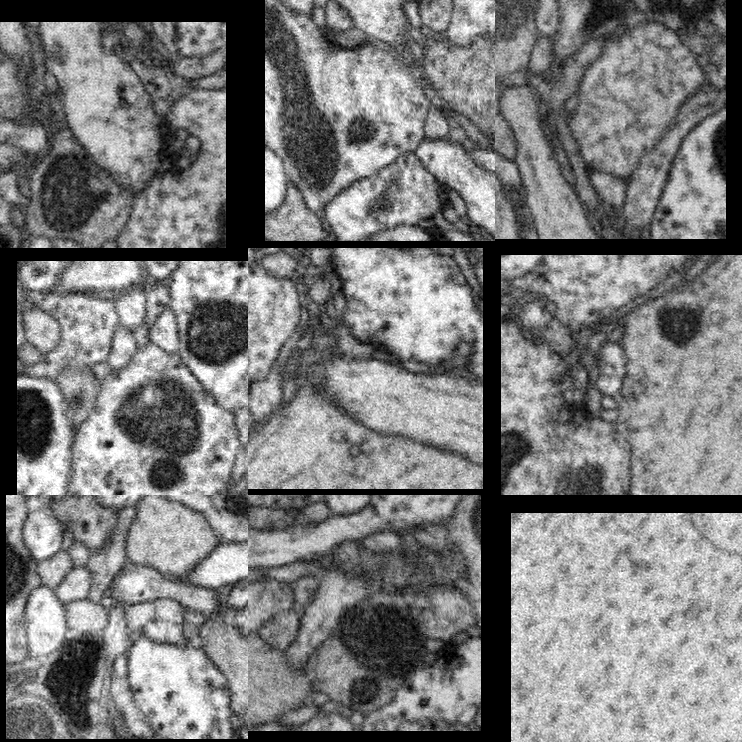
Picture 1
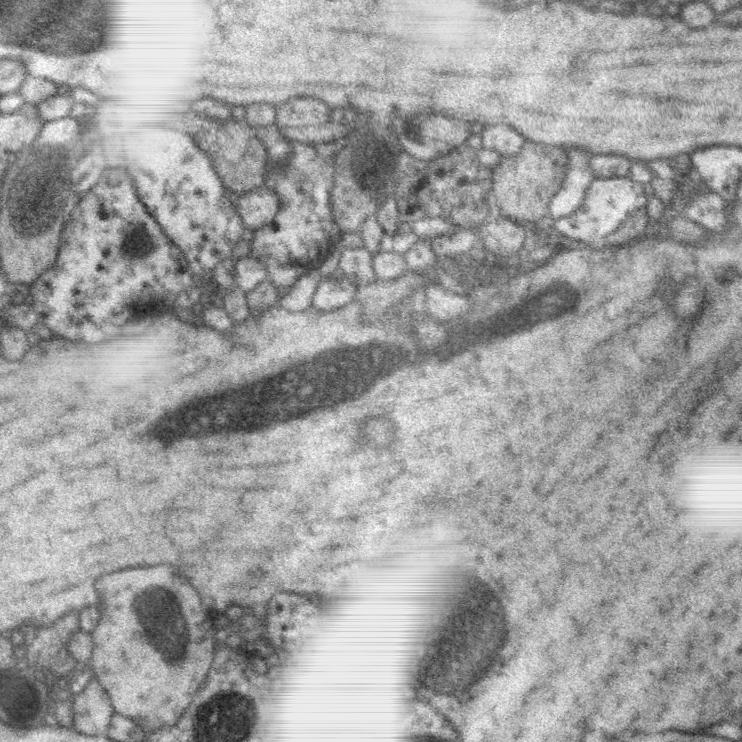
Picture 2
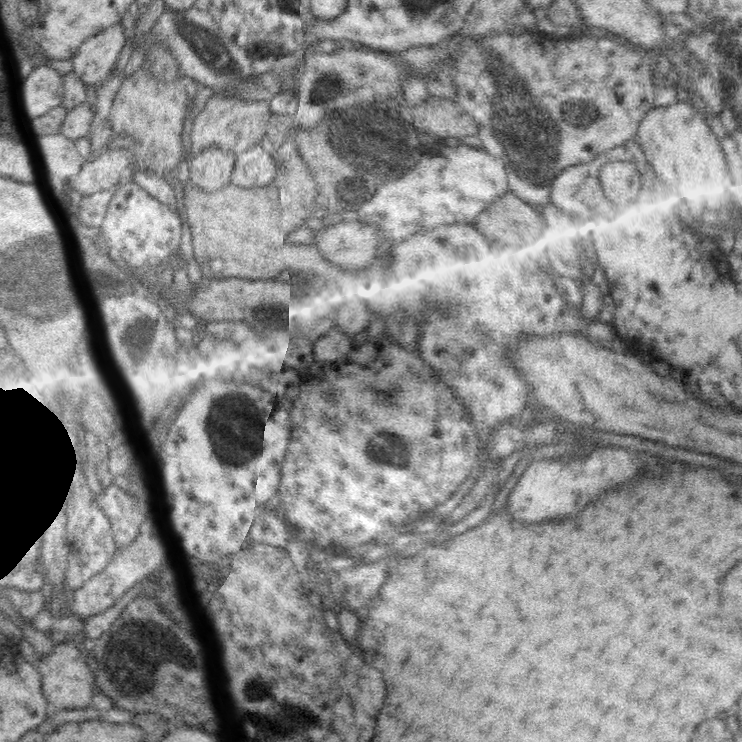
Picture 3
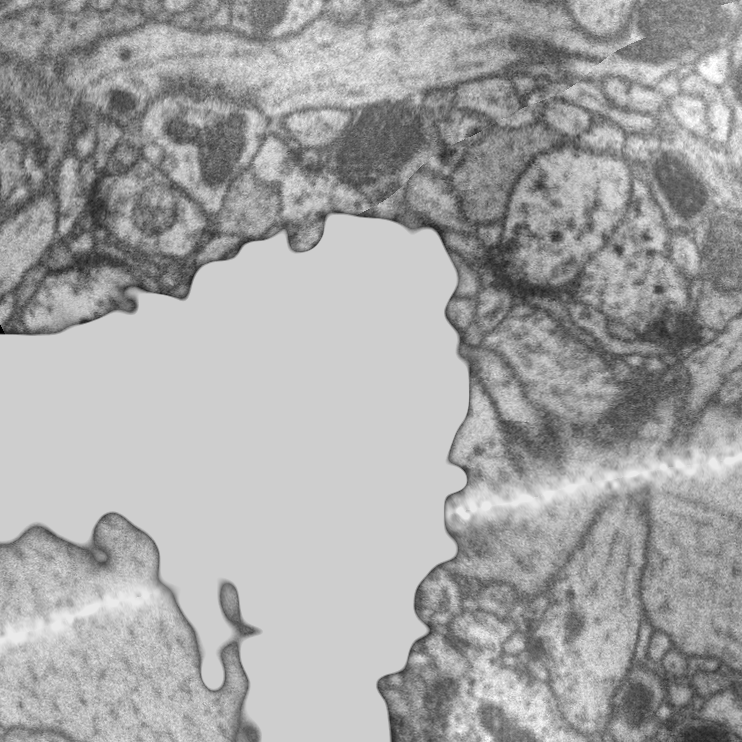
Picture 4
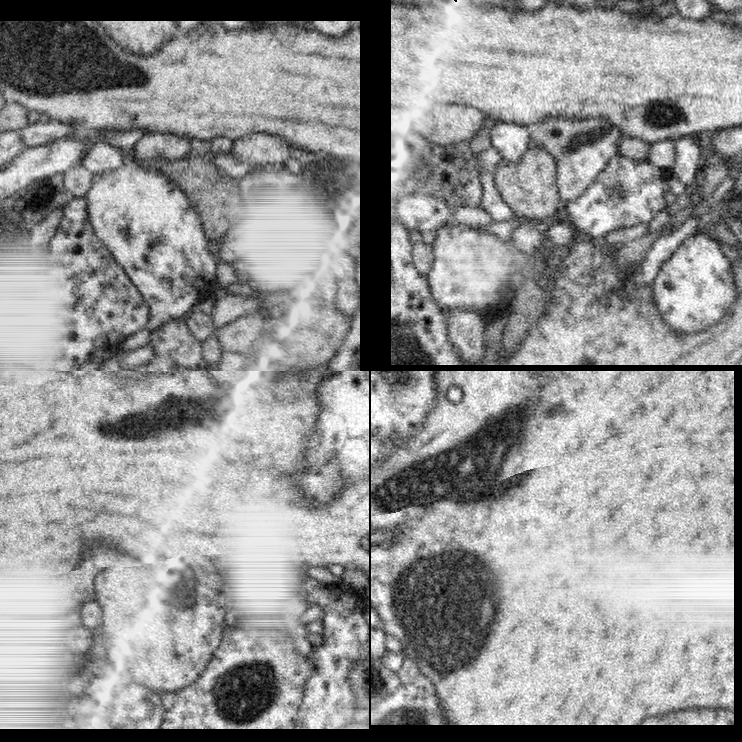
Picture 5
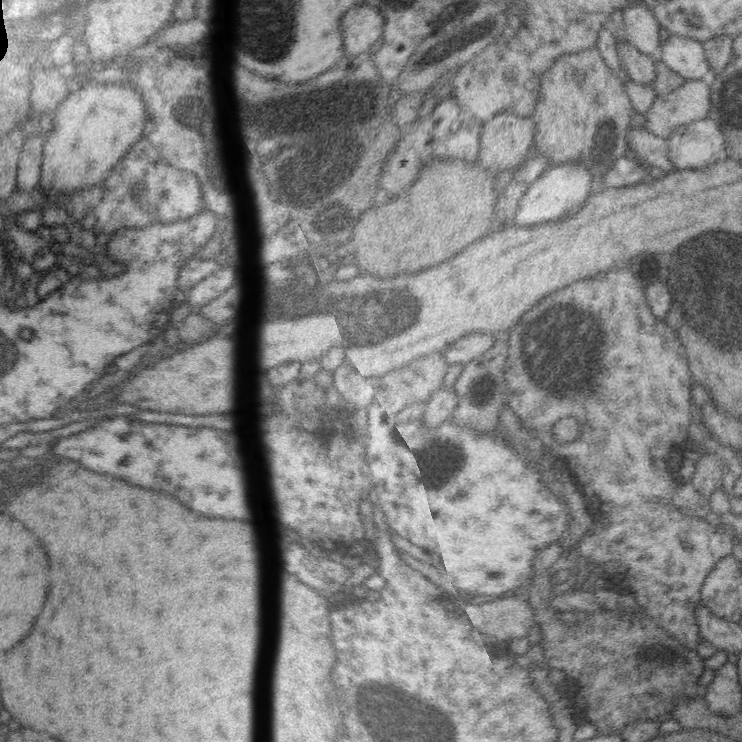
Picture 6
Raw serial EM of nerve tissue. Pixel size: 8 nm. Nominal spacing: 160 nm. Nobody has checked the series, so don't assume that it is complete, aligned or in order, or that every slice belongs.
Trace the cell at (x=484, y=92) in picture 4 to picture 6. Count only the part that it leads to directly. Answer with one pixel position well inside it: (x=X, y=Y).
(x=506, y=141)

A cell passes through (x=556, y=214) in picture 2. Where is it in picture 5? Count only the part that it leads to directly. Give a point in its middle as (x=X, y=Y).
(x=583, y=147)

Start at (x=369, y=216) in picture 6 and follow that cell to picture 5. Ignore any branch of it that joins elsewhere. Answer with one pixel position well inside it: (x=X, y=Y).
(x=216, y=197)

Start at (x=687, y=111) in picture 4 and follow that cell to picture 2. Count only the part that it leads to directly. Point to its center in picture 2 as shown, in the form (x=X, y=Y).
(x=13, y=131)

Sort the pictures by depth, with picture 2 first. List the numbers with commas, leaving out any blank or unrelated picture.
2, 5, 4, 1, 3, 6

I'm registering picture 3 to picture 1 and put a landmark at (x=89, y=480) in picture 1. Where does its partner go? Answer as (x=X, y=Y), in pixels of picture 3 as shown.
(x=298, y=447)

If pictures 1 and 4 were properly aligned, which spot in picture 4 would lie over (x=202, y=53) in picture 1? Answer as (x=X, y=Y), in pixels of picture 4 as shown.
(x=484, y=546)

